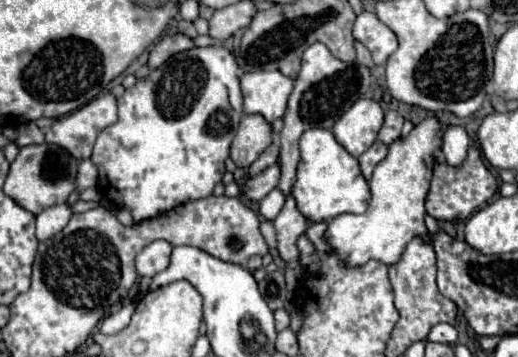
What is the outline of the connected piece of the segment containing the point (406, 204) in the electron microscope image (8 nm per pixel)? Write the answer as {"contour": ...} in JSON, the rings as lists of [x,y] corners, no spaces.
{"contour":[[[427,117],[417,123],[407,137],[399,137],[389,145],[389,155],[375,167],[369,181],[371,201],[365,213],[343,213],[327,223],[327,235],[331,235],[331,249],[341,255],[347,265],[363,265],[369,259],[377,259],[385,265],[397,263],[403,247],[413,239],[427,235],[425,227],[425,197],[433,179],[433,165],[437,151],[441,149],[441,121]]]}

